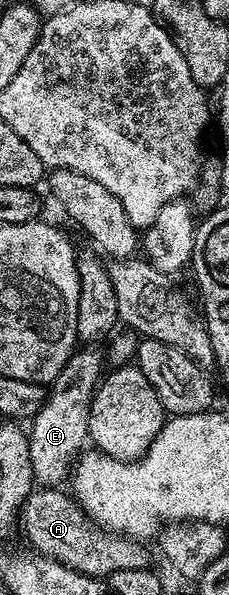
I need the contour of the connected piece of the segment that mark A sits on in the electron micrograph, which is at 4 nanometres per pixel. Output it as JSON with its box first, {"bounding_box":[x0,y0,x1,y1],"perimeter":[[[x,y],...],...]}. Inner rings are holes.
{"bounding_box":[20,487,150,578],"perimeter":[[[43,487],[32,490],[20,511],[21,527],[38,554],[50,557],[77,572],[95,578],[108,578],[118,569],[150,566],[149,553],[142,542],[108,532],[90,519],[74,496],[66,490]]]}

